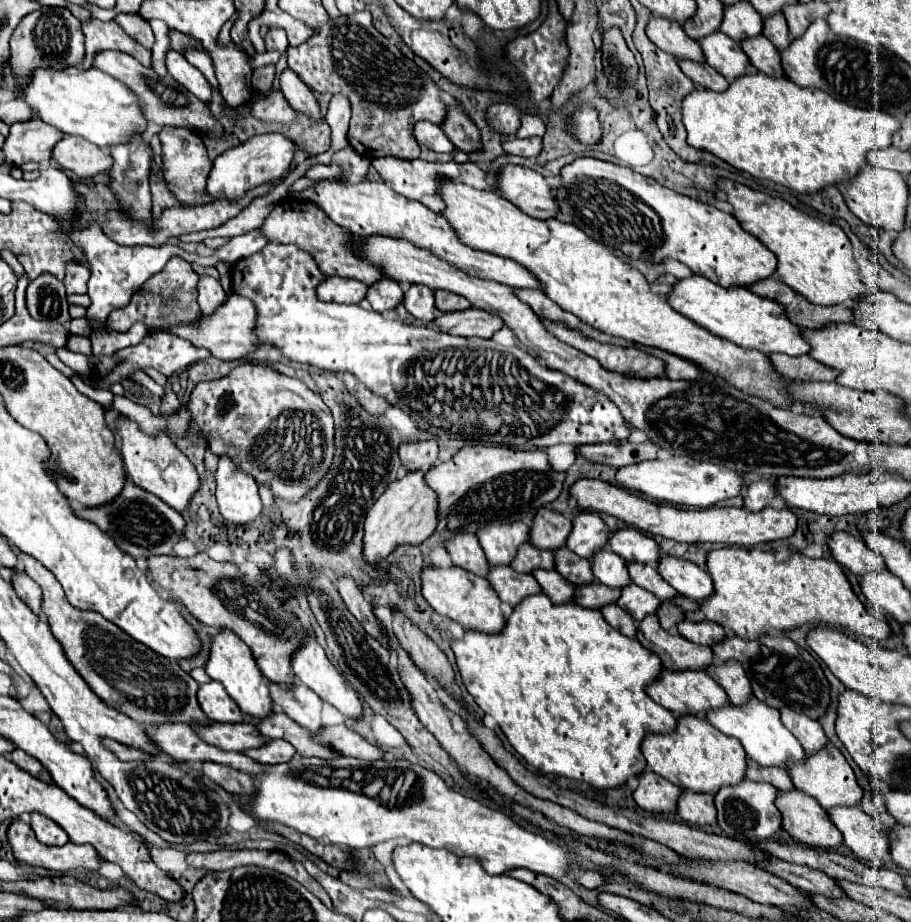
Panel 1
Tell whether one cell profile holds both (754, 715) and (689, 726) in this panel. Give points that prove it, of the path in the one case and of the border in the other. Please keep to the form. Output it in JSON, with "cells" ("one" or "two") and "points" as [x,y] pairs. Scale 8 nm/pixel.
{"cells":"two","points":[[705,716],[716,729],[719,729],[727,736],[737,739],[742,744],[749,758]]}

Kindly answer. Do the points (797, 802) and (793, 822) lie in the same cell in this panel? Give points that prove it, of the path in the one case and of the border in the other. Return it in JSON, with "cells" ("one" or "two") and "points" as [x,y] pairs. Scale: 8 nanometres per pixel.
{"cells":"one","points":[[795,813]]}

